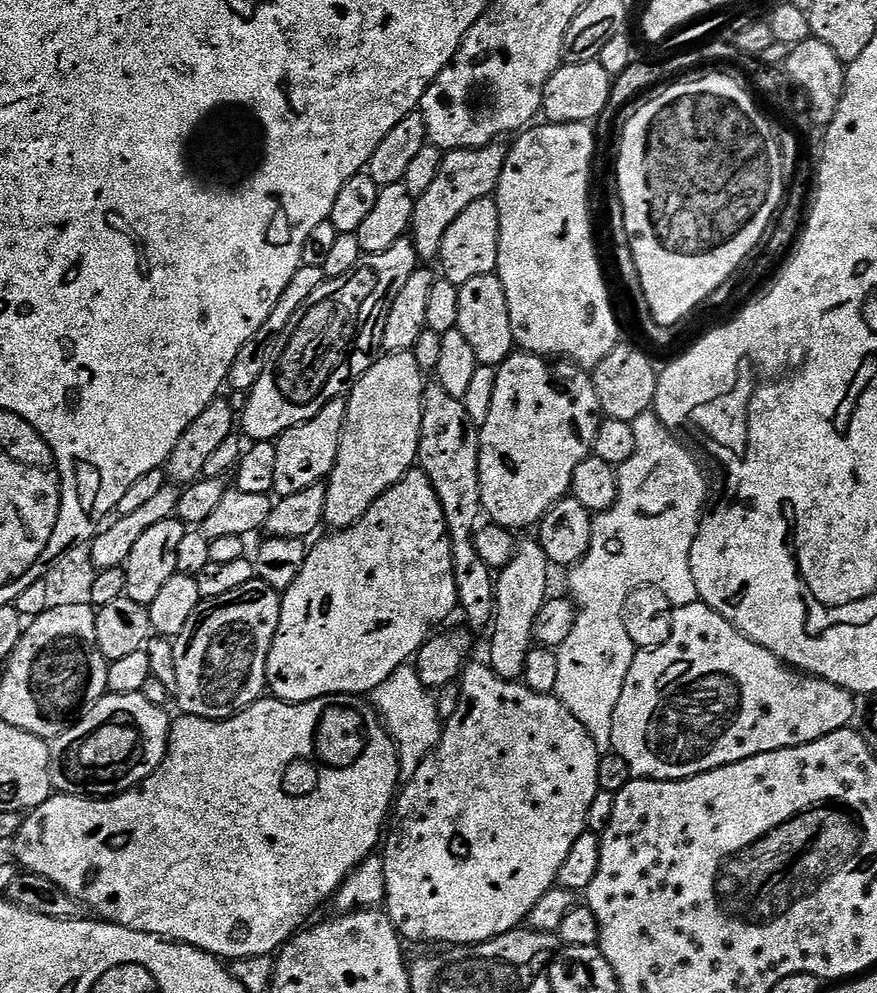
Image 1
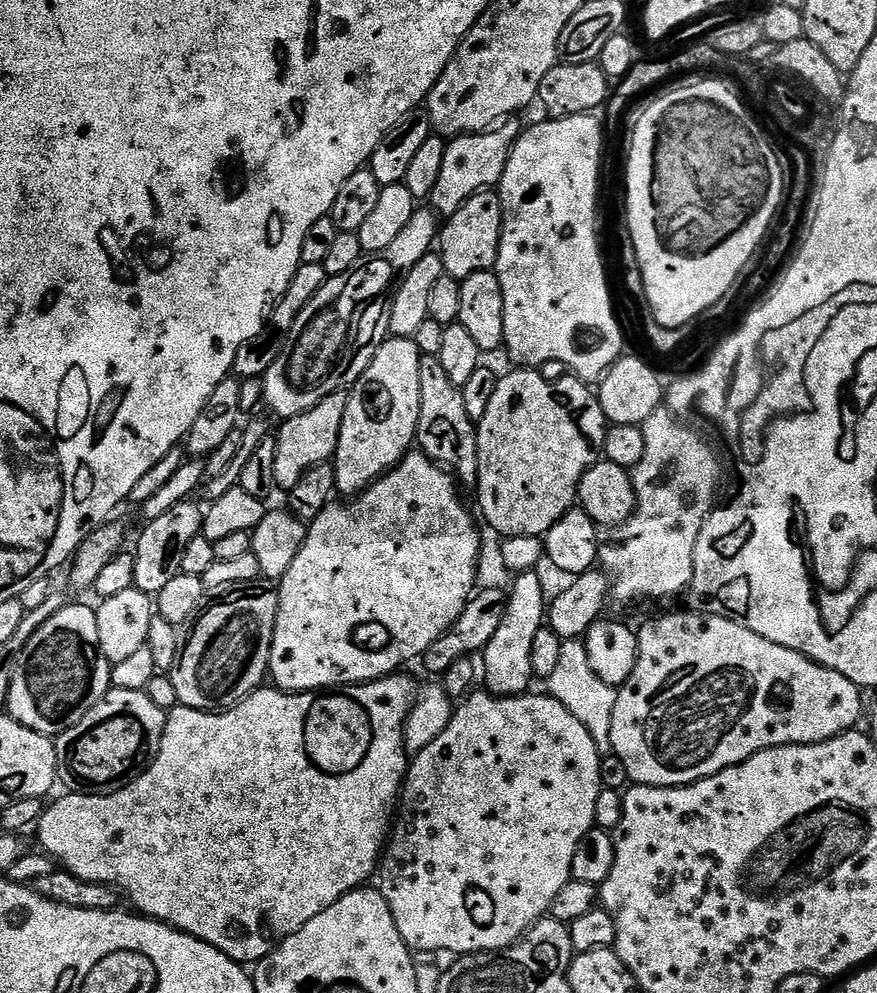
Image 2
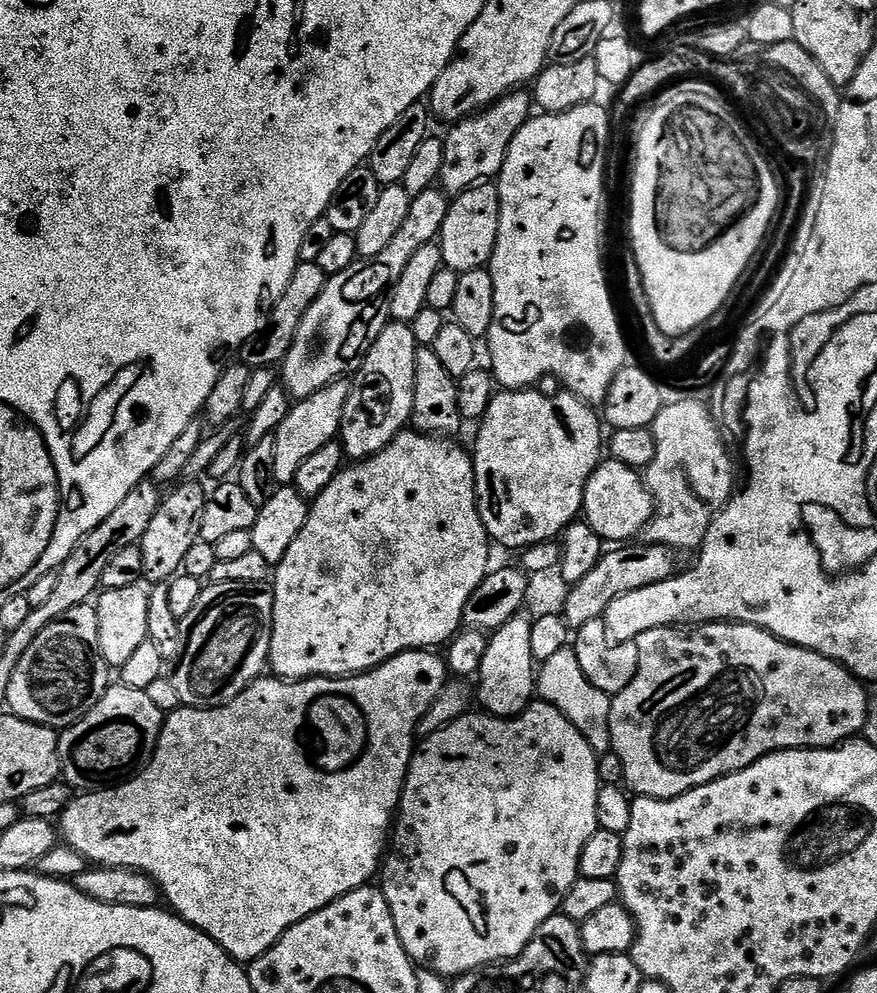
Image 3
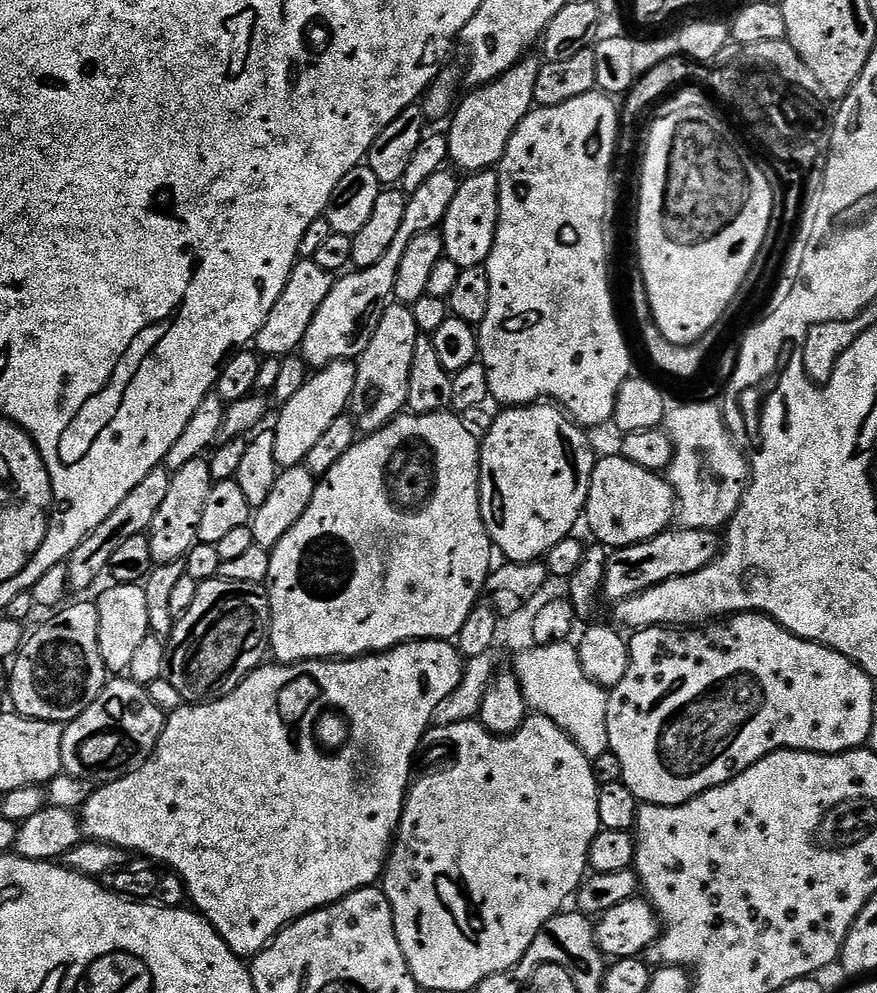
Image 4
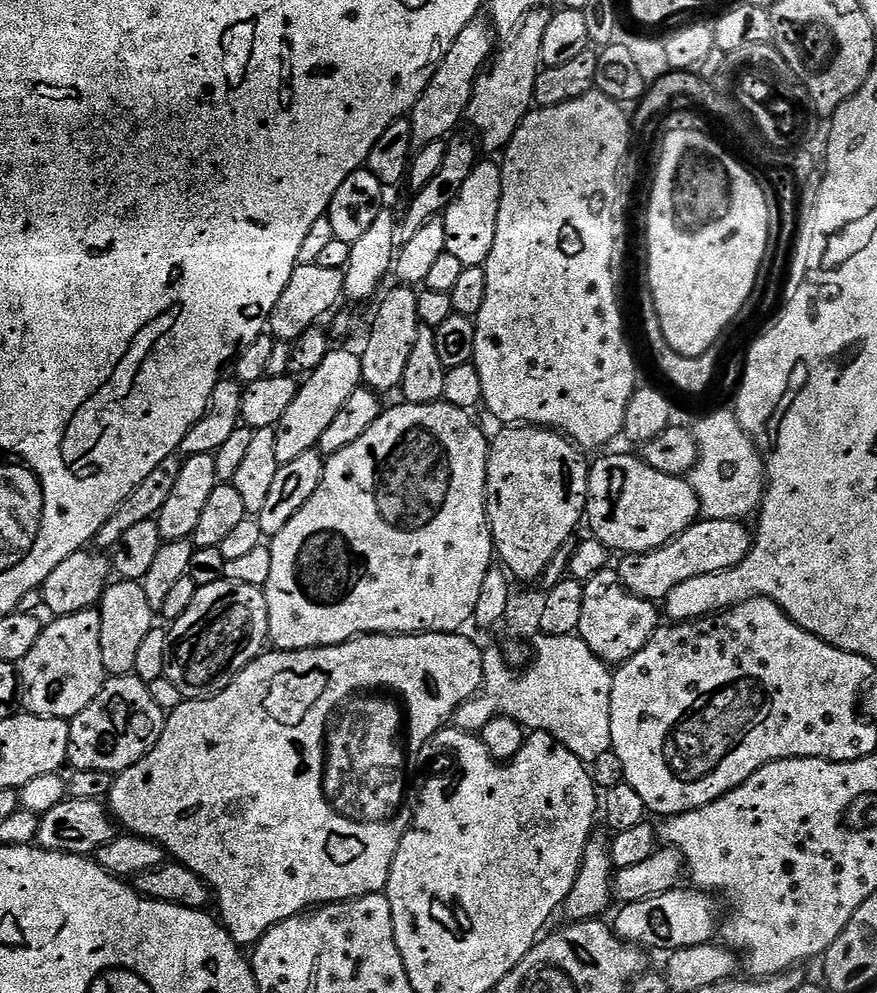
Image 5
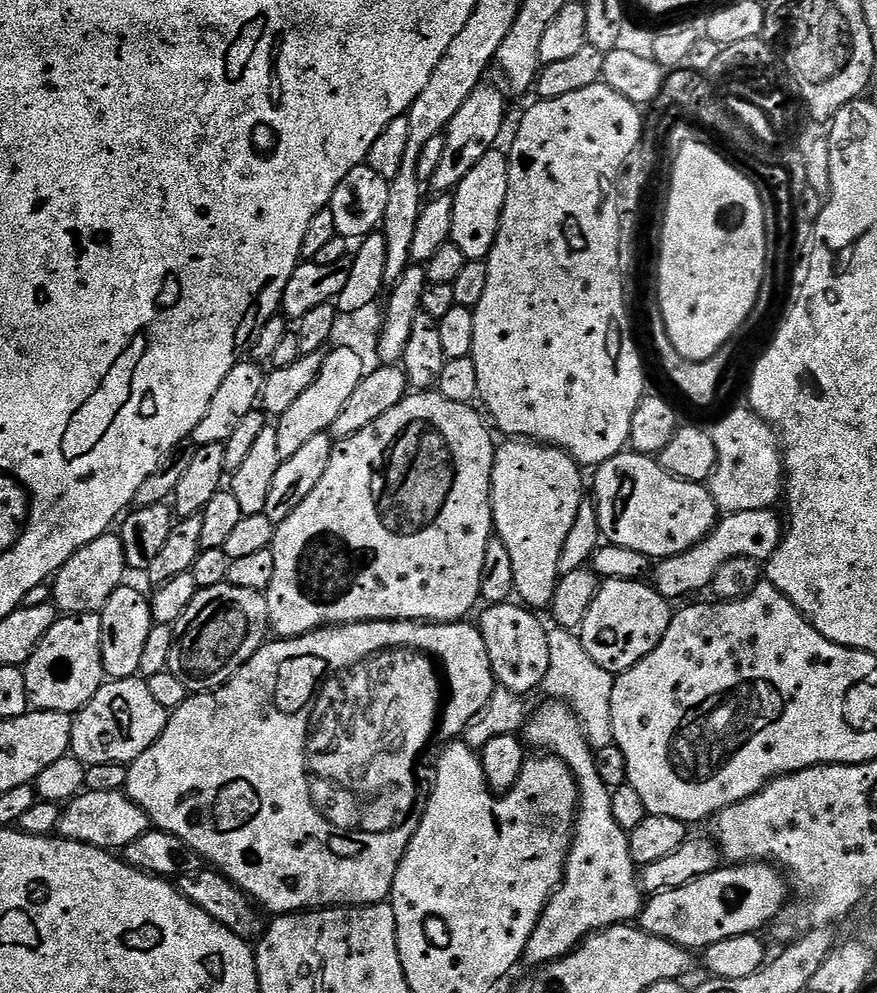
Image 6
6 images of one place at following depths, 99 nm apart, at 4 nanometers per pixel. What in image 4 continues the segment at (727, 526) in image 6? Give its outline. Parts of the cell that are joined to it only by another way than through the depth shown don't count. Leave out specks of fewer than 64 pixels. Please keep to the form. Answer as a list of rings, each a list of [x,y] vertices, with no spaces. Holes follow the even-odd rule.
[[[683,526],[677,527],[677,529],[677,532],[669,530],[649,540],[643,540],[640,544],[615,549],[607,557],[608,565],[602,589],[603,599],[619,602],[629,596],[638,596],[641,592],[670,582],[674,578],[694,574],[698,570],[710,566],[720,555],[722,540],[715,531],[694,530]]]

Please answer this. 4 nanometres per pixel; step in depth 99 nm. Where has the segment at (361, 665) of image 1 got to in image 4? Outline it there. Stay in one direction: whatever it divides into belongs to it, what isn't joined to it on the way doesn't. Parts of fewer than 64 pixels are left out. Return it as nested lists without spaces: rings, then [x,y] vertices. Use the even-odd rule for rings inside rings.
[[[455,411],[434,414],[401,414],[378,432],[357,439],[355,444],[334,462],[325,476],[319,477],[314,498],[306,506],[306,514],[290,526],[287,534],[270,549],[270,574],[266,581],[268,601],[272,607],[270,652],[281,664],[301,664],[304,660],[335,660],[388,652],[409,640],[446,640],[459,637],[466,618],[481,603],[484,583],[493,571],[494,545],[480,509],[480,446],[481,441],[460,420]]]

